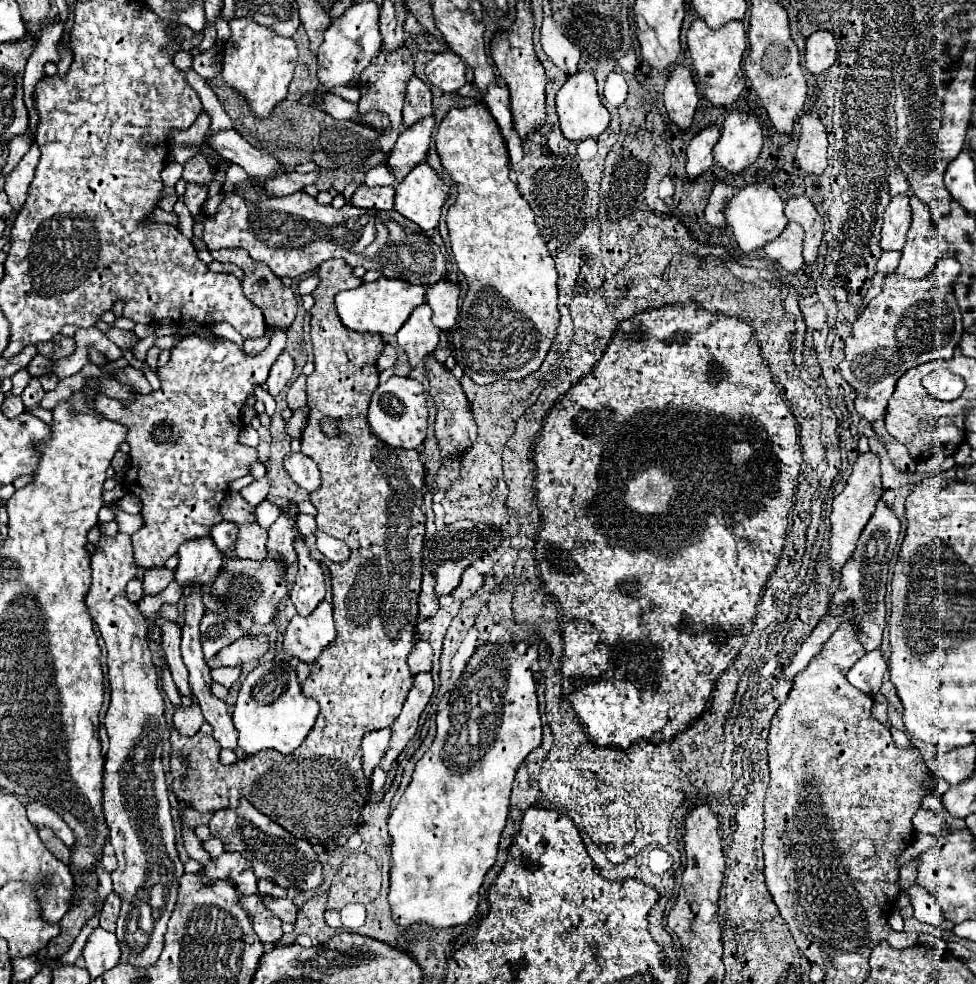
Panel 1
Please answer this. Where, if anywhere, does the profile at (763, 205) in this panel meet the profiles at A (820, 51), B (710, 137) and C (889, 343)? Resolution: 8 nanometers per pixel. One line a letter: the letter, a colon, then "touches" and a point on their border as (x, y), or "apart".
A: apart
B: apart
C: apart

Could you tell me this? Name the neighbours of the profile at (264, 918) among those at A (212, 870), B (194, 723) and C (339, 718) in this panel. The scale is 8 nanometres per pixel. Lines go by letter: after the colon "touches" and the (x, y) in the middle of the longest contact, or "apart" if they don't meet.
A: touches (248, 894)
B: apart
C: apart

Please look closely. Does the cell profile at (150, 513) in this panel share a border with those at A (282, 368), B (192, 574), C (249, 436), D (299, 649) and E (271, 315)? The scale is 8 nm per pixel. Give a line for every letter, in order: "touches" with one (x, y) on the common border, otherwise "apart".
A: touches (272, 365)
B: touches (190, 540)
C: touches (240, 441)
D: apart
E: touches (280, 327)

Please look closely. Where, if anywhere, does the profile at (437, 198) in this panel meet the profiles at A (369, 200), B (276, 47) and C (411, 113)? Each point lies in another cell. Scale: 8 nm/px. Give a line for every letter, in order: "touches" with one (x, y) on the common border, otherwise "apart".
A: touches (394, 198)
B: apart
C: apart

